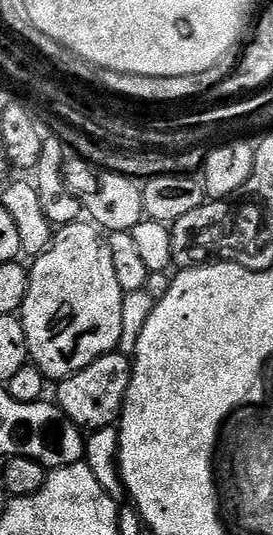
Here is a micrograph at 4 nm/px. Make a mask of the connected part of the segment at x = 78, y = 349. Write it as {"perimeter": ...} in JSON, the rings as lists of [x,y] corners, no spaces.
{"perimeter":[[[66,223],[53,234],[52,244],[31,260],[26,297],[18,312],[26,329],[28,358],[45,380],[69,379],[74,373],[86,369],[86,365],[98,361],[98,357],[109,355],[119,348],[122,337],[122,301],[125,294],[114,274],[114,257],[110,257],[108,240],[95,223]]]}

